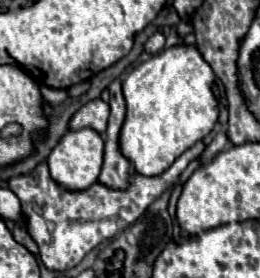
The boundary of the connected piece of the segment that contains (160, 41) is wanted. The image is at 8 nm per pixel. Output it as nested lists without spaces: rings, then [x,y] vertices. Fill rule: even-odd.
[[[162,32],[152,34],[152,36],[146,40],[146,44],[144,44],[144,50],[150,52],[150,54],[158,54],[162,48],[164,48],[164,36],[162,36]]]

